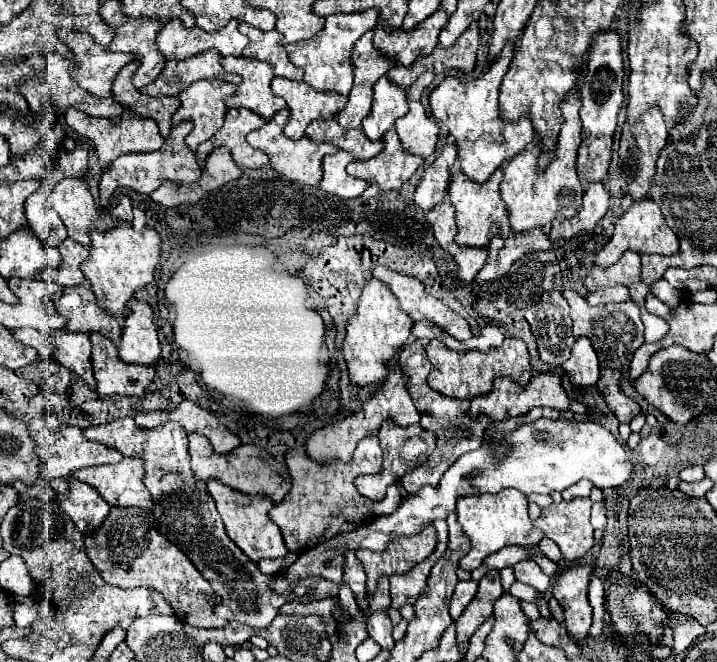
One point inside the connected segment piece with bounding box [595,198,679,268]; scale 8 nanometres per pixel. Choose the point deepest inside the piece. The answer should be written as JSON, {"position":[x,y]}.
{"position":[642,228]}

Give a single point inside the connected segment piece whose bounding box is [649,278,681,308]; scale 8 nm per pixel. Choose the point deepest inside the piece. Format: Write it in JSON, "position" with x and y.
{"position":[663,291]}

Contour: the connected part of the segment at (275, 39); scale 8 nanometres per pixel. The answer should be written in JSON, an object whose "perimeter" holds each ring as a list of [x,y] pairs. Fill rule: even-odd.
{"perimeter":[[[241,22],[239,32],[249,38],[249,44],[243,50],[245,58],[269,62],[275,70],[275,76],[283,76],[283,78],[289,78],[289,80],[303,80],[303,70],[297,68],[289,60],[285,48],[281,44],[283,36],[279,36],[277,30],[263,32],[263,30],[257,30],[255,26],[247,24],[247,22]]]}

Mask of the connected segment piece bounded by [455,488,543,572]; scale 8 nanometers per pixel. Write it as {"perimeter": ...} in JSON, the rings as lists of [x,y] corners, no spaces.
{"perimeter":[[[507,488],[499,494],[471,494],[471,496],[459,496],[457,500],[457,516],[465,530],[465,534],[471,540],[471,550],[459,560],[459,568],[475,570],[481,566],[483,558],[489,554],[505,548],[505,546],[535,546],[543,538],[543,532],[533,526],[533,522],[527,516],[527,498],[525,494]]]}

